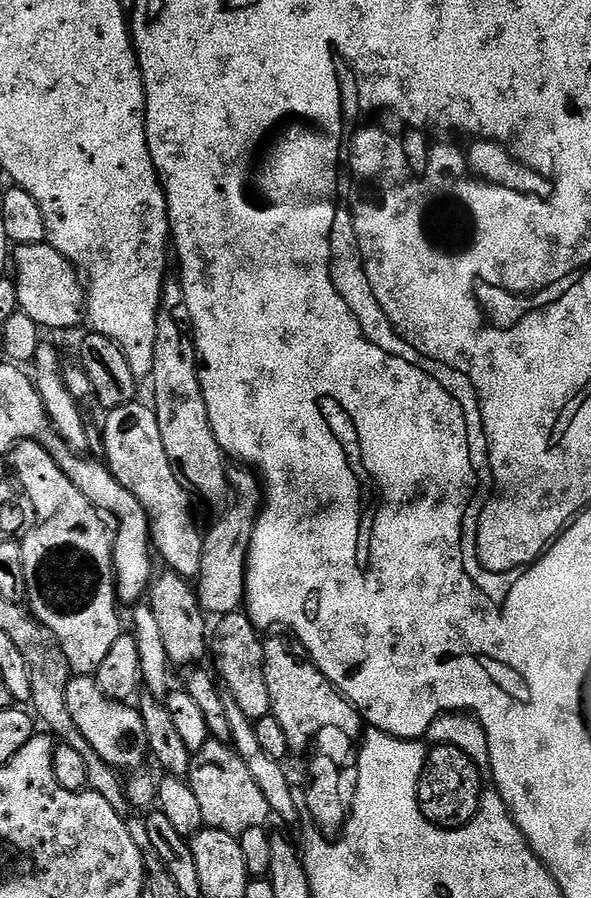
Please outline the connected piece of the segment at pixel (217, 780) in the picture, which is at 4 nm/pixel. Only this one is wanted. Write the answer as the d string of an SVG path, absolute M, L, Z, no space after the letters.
M208 739L206 746L192 757L192 768L186 777L188 785L194 790L202 809L205 825L217 828L231 836L240 837L246 830L265 827L270 820L266 794L258 790L258 782L250 778L246 762L236 754L231 743Z

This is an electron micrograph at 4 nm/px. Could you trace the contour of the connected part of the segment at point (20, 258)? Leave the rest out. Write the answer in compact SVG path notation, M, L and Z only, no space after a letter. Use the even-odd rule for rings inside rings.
M17 244L14 248L14 279L20 311L30 314L41 329L76 328L86 320L86 284L71 264L51 244Z

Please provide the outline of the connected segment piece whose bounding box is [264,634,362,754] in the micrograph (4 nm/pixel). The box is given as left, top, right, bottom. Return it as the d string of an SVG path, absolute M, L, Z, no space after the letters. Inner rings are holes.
M280 634L284 636L267 637L264 640L264 669L266 670L266 687L270 690L270 698L272 699L272 715L278 718L278 723L282 726L282 730L286 733L289 753L304 752L319 737L322 730L331 727L334 730L342 730L345 737L359 737L362 732L362 717L354 707L354 705L345 698L326 678L326 674L322 674L322 670L318 670L316 663L308 657L308 652L300 644L299 640L288 634Z

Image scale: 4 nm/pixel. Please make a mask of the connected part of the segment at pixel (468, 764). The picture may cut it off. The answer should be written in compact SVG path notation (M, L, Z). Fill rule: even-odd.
M437 744L429 751L422 770L418 786L420 809L437 828L464 828L478 814L480 797L486 791L484 784L486 780L480 775L478 766L462 750L457 746Z

